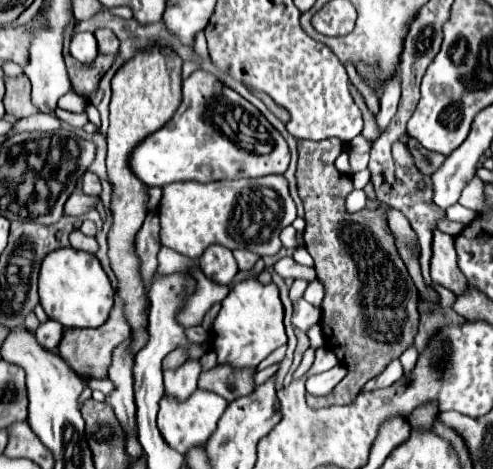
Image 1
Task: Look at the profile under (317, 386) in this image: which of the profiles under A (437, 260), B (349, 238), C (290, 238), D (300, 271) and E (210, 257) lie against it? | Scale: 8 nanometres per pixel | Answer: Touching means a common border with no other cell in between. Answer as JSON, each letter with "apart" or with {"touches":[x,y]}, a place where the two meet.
{"A":"apart","B":{"touches":[336,383]},"C":"apart","D":"apart","E":"apart"}

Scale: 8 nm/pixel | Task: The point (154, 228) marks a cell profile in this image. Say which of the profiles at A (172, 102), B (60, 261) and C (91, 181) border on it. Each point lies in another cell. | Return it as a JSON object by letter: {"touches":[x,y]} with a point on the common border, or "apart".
{"A":{"touches":[137,254]},"B":"apart","C":"apart"}

